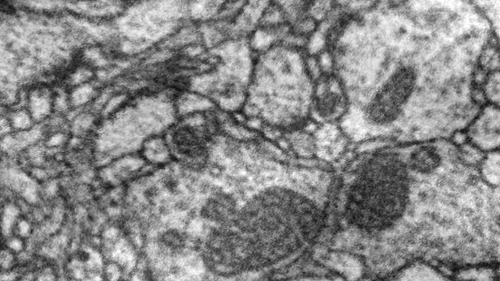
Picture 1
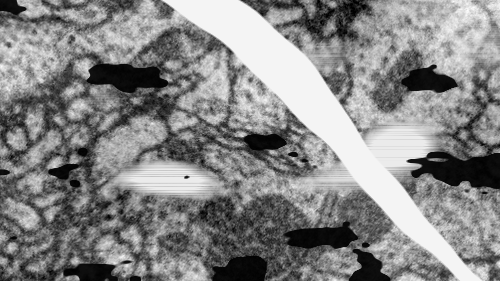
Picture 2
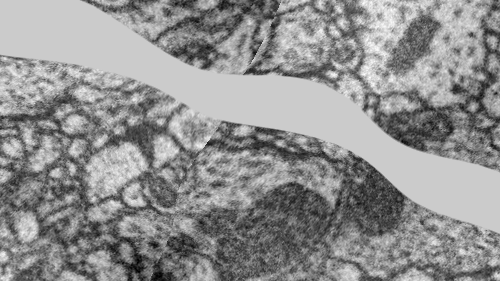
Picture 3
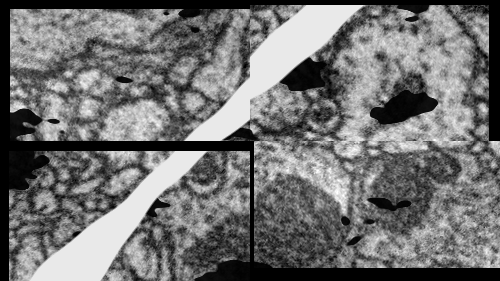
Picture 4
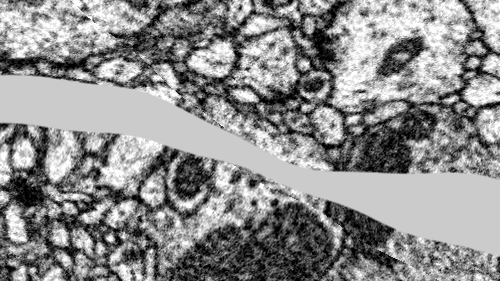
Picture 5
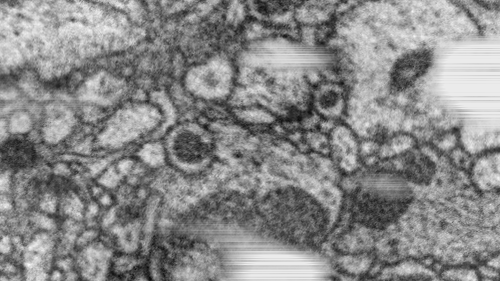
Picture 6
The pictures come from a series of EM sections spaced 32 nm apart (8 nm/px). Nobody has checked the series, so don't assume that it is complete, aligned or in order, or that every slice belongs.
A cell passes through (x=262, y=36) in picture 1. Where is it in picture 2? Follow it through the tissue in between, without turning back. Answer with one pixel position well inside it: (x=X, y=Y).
(x=275, y=17)

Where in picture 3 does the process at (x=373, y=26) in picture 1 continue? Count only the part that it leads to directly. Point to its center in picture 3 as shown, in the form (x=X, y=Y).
(x=420, y=24)

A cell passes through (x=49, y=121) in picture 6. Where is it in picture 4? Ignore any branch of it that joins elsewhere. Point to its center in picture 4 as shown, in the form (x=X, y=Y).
(x=58, y=113)

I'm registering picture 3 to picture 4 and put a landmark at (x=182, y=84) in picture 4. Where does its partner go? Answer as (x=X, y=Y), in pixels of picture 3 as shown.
(x=160, y=127)

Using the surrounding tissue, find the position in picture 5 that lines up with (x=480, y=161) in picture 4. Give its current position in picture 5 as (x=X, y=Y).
(x=457, y=111)

